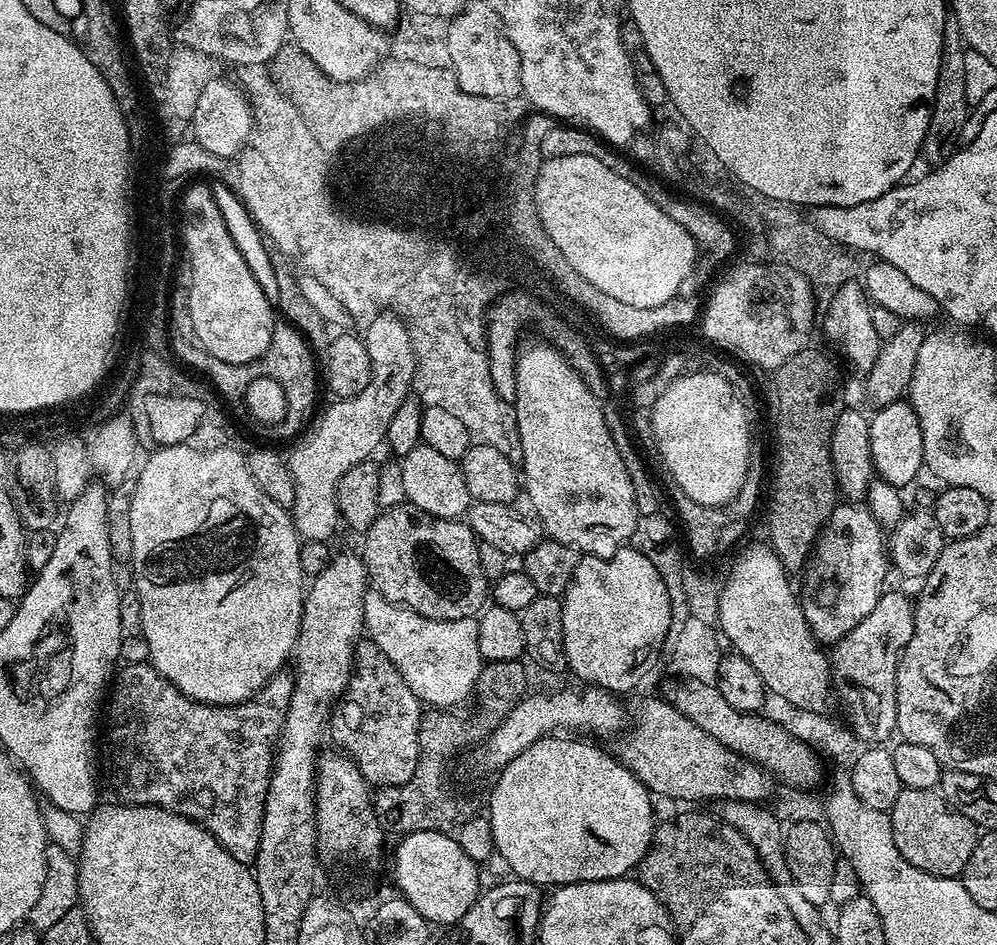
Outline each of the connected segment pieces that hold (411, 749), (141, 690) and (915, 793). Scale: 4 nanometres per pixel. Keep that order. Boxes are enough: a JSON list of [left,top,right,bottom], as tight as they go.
[[330,638,422,789],[106,663,292,865],[890,787,978,878]]

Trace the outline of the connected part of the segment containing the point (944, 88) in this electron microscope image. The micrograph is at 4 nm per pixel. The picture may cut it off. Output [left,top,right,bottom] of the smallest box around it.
[921,12,970,166]

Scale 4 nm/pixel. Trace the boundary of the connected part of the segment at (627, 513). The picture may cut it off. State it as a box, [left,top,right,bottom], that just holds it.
[514,344,641,556]

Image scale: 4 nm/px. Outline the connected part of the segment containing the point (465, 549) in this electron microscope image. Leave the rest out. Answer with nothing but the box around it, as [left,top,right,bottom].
[362,502,490,620]

